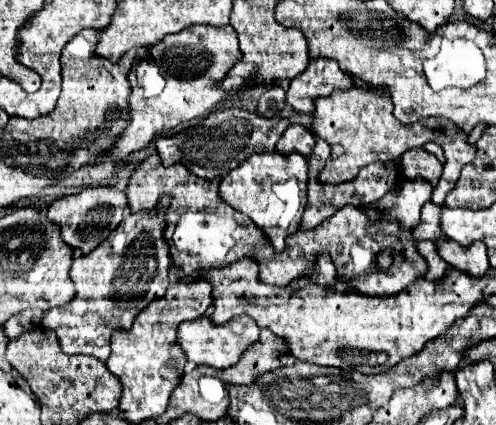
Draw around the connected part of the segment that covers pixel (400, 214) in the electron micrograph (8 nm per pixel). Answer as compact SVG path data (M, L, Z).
M401 180L397 190L391 190L385 194L385 198L371 206L363 208L371 218L387 218L387 220L399 220L401 228L413 230L419 224L421 206L431 200L433 186L425 180Z

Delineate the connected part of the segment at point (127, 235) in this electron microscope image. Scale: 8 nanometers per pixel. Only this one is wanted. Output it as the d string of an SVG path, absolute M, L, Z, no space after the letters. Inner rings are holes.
M167 198L161 200L155 212L135 212L113 232L99 248L87 256L75 258L71 266L71 280L75 284L75 298L63 308L51 308L43 314L41 326L59 336L65 354L89 354L101 362L109 358L109 340L113 330L131 328L135 316L155 298L161 298L169 288L169 248L163 240ZM139 216L139 218L133 218ZM141 250L141 254L137 254Z

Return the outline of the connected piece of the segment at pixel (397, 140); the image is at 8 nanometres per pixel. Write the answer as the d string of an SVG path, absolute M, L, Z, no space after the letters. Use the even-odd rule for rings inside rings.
M351 88L347 92L333 92L331 96L315 98L315 112L311 130L317 138L323 138L331 146L329 168L323 168L317 176L323 184L341 184L357 176L357 172L371 162L395 162L403 156L403 152L411 148L419 148L425 142L437 142L445 152L445 166L441 178L455 184L459 180L459 172L465 164L469 164L475 156L475 146L467 144L467 136L447 122L445 128L429 128L421 122L417 124L401 124L393 116L391 98L383 90L373 88ZM452 172L453 174L446 174Z

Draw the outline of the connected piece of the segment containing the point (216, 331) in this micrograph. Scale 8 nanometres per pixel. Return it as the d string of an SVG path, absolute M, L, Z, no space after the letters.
M201 316L193 322L183 322L179 326L179 346L183 346L183 352L187 360L193 360L197 364L207 364L213 368L229 368L239 362L241 354L259 340L259 326L249 316L241 316L235 320L229 320L227 324L213 324L211 318Z

